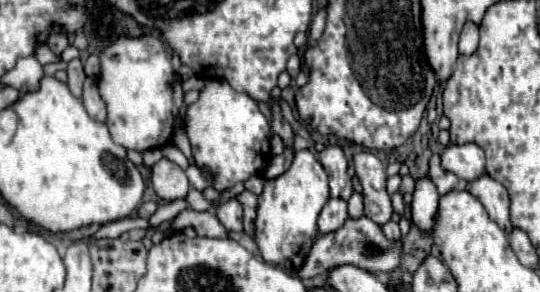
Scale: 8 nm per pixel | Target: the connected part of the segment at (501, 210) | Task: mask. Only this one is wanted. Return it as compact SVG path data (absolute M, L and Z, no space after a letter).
M482 175L472 183L466 183L466 191L482 201L492 221L496 221L502 229L510 231L512 223L508 217L508 191L502 183L494 181L490 175Z

